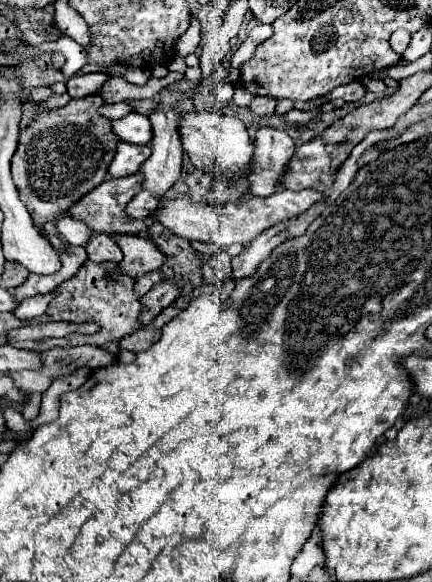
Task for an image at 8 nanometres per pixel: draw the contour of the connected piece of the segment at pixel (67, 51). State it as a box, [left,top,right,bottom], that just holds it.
[36,37,88,75]

